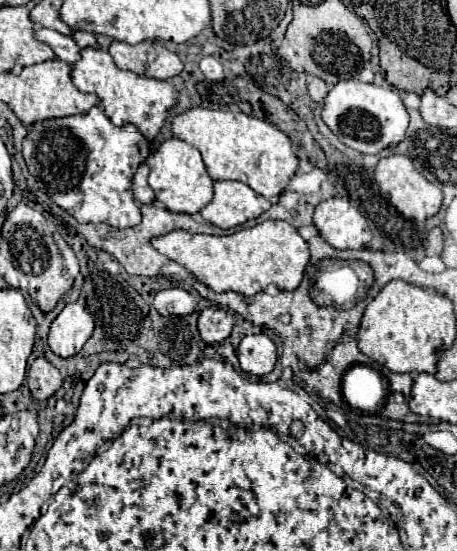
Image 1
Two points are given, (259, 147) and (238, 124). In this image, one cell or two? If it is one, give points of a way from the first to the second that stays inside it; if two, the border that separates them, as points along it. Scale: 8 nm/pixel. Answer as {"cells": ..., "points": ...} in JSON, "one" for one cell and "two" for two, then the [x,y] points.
{"cells":"one","points":[[247,139]]}

